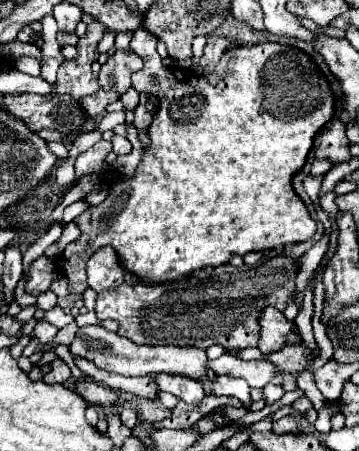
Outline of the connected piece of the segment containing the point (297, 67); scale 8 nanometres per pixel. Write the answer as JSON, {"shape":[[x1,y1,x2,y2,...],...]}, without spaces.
{"shape":[[144,27,136,29,134,37,130,41,132,51,138,57,142,57,142,61,144,61,144,67,132,75,132,87,138,89,138,91,150,91,152,95,154,95,154,89,156,89,156,97,158,97,158,109,156,109,154,119,152,119,152,123,148,127,150,147,144,151,142,161,140,161,134,177,128,179,128,177,120,177,116,171,110,171,108,183,112,183,112,185,110,185,110,195,106,197,106,201,102,201,96,207,90,207,88,211,84,211,82,215,76,217,76,223,78,223,82,235,80,235,78,241,70,243,64,249,62,259,56,259,58,269,62,273,66,273,66,277,70,279,70,293,82,293,88,287,86,285,86,261,90,259,90,255,94,251,98,251,104,245,112,245,116,249,122,265,128,271,132,271,134,275,138,275,144,283,152,283,152,281,168,283,168,281,174,281,174,279,182,279,182,277,190,275,192,271,198,271,198,269,204,269,204,267,224,265,224,263,230,261,232,253,246,255,250,251,270,251,270,249,276,249,276,247,286,245,286,243,308,241,316,233,316,221,312,221,312,217,308,213,308,207,296,195,296,191,292,187,292,177,298,173,298,169,304,167,306,157,308,157,308,153,312,149,312,143,314,143,314,135,334,117,334,109,336,109,336,97,334,97,334,93,330,89,330,81,326,79,326,75,320,73,320,67,316,65,316,61,308,53,304,53,302,49,290,47,290,45,280,45,280,43,262,43,262,45,252,45,252,47,250,45,242,45,242,47,228,49,210,75,184,77,182,69,164,67,164,61,158,55,156,45,158,45,158,37,148,33]]}

